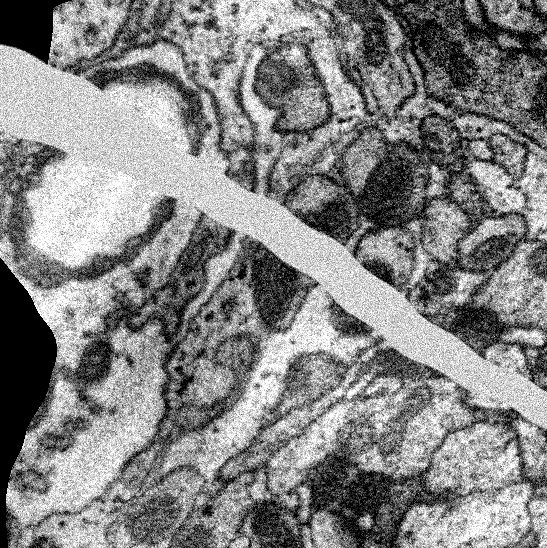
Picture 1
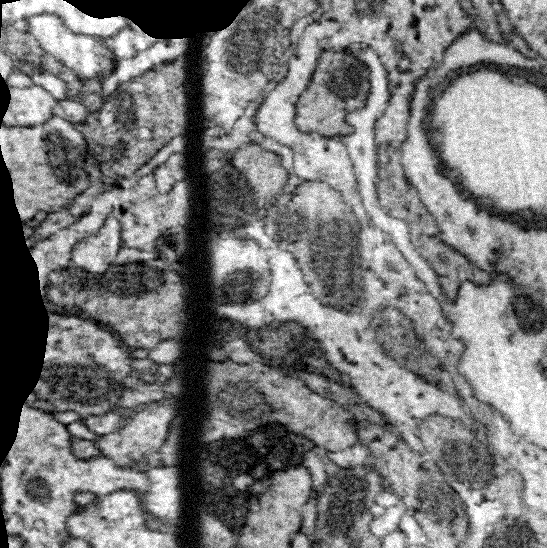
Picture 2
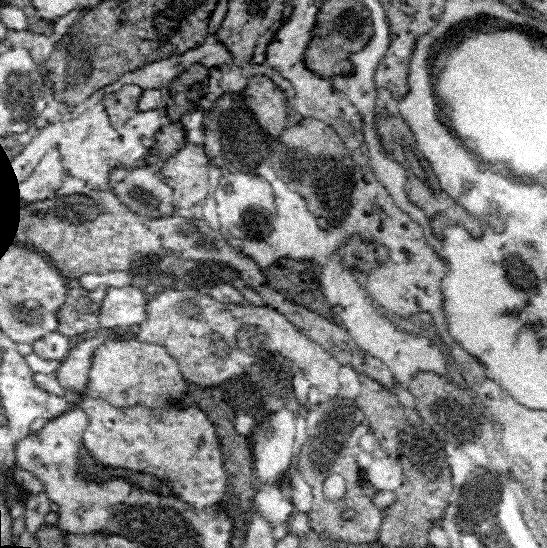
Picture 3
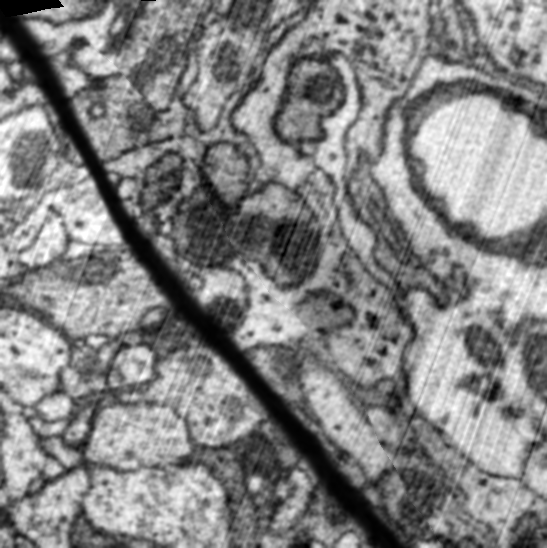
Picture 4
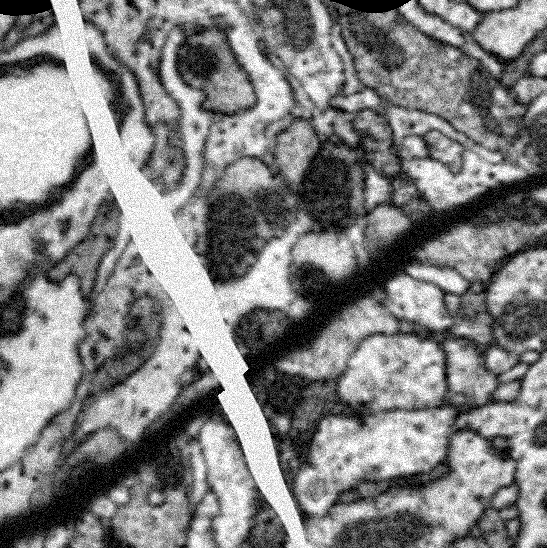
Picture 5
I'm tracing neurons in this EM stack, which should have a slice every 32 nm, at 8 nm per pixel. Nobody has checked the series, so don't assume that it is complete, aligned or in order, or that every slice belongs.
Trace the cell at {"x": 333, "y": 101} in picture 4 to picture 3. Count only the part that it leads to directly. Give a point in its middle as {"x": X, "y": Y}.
{"x": 344, "y": 28}

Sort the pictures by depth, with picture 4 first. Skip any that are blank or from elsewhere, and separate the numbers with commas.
4, 3, 1, 5, 2

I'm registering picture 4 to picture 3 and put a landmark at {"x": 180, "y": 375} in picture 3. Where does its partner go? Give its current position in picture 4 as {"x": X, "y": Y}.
{"x": 189, "y": 435}

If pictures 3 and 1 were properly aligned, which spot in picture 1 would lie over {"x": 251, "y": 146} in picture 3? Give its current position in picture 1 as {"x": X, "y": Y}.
{"x": 378, "y": 200}

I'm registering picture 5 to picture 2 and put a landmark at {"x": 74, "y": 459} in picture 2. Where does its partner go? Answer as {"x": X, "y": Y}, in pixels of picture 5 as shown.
{"x": 518, "y": 400}

